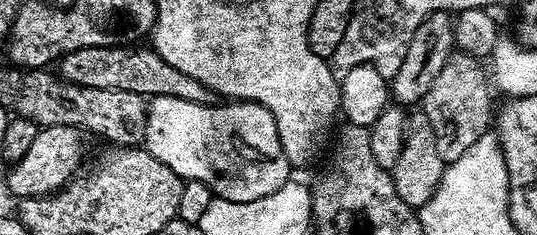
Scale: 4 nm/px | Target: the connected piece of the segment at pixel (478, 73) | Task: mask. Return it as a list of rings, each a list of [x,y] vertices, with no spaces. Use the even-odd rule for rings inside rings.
[[[455,51],[443,63],[443,71],[435,75],[435,83],[431,83],[431,91],[427,91],[423,102],[423,112],[431,119],[431,127],[435,131],[435,139],[439,147],[439,155],[445,162],[459,159],[483,134],[490,132],[491,122],[495,117],[493,97],[489,94],[491,81],[478,58],[471,54]]]

